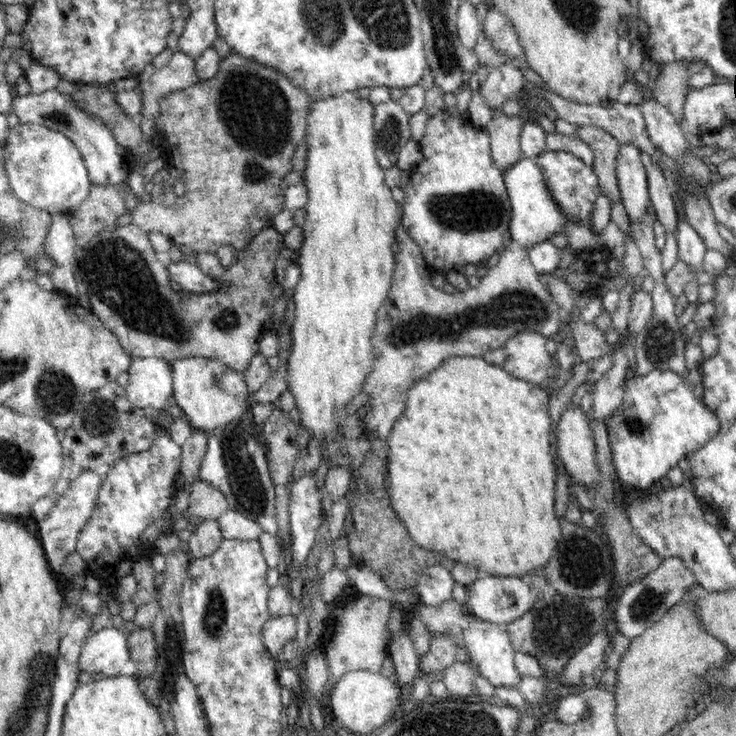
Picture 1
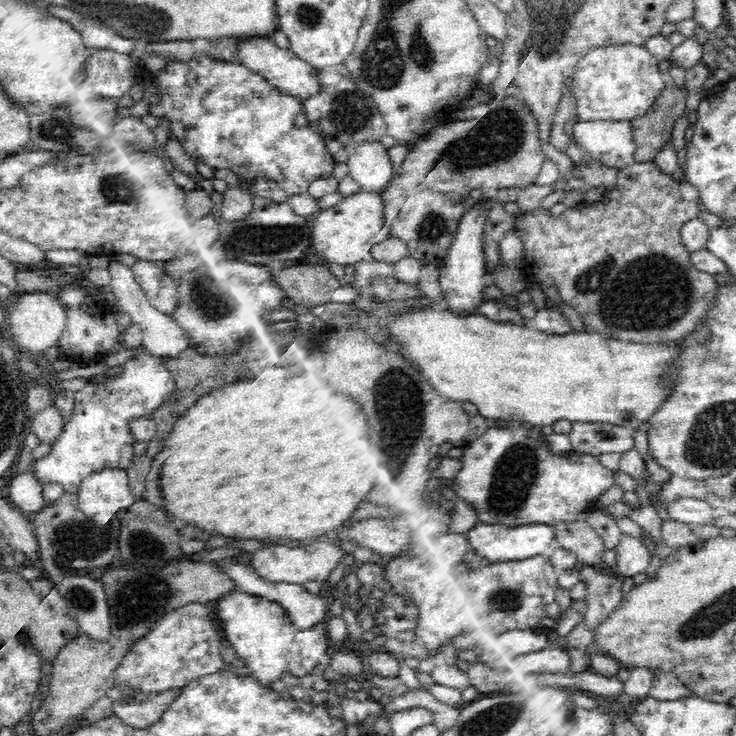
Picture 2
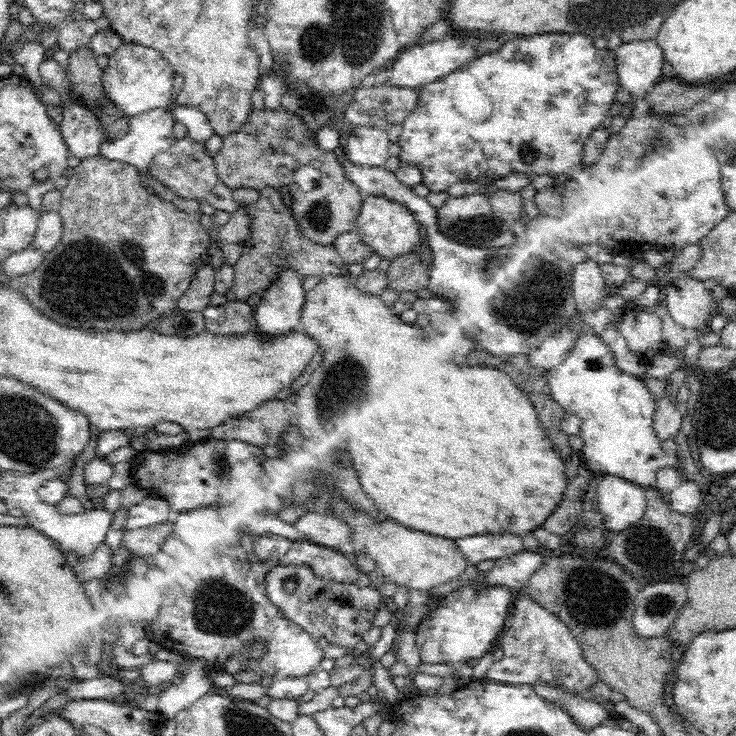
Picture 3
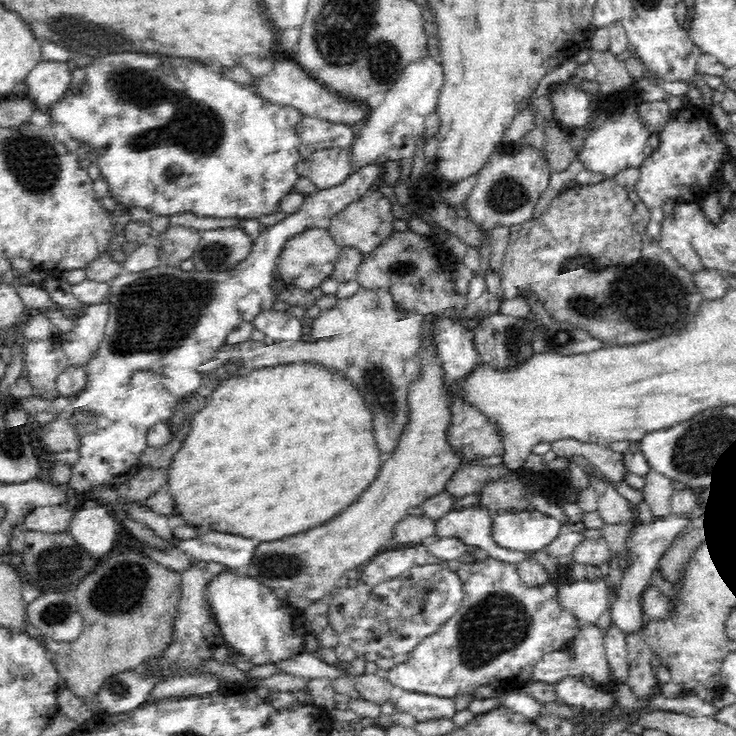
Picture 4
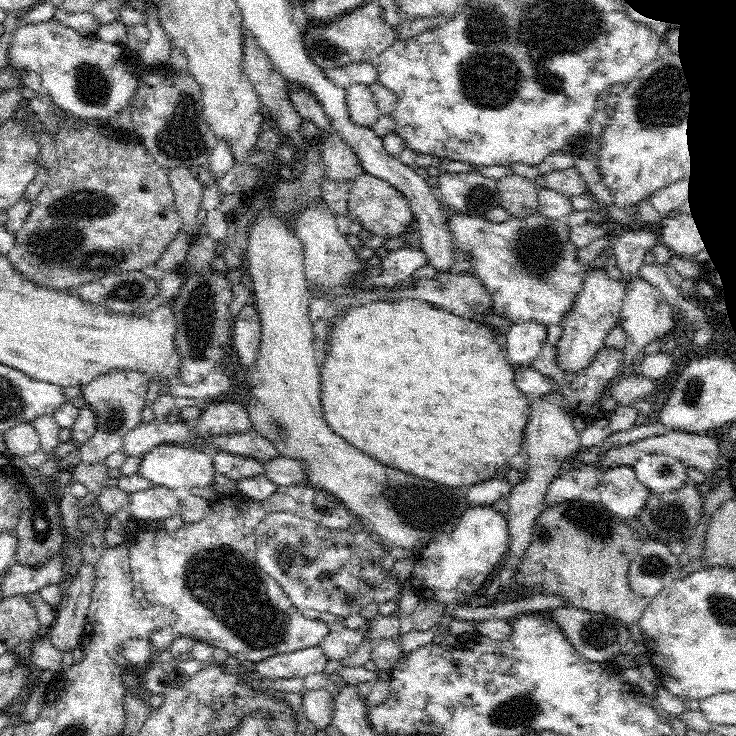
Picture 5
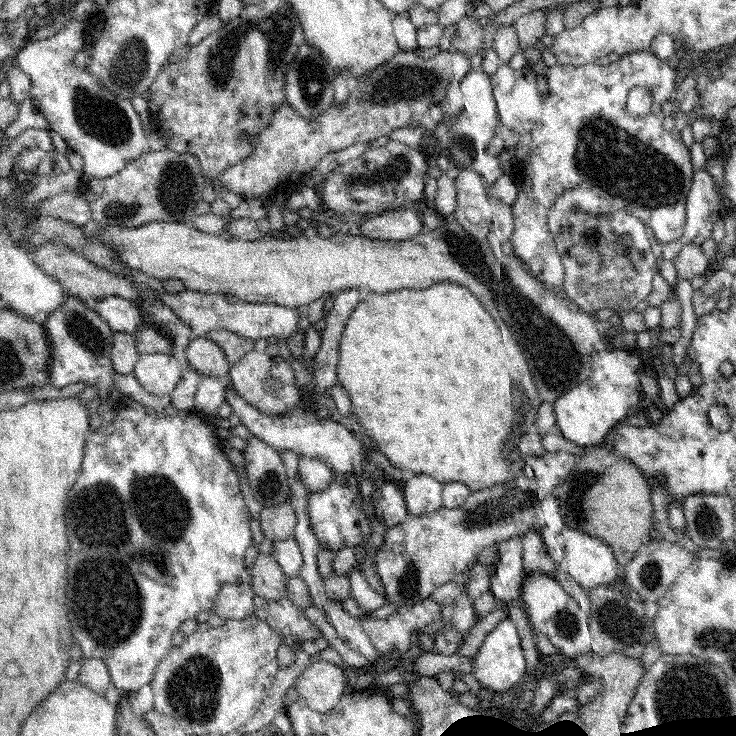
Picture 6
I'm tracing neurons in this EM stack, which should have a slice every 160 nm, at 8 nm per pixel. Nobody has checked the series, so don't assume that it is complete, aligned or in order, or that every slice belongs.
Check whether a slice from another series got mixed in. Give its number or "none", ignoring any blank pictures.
none

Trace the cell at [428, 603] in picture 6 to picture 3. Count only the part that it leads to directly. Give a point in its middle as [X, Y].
[642, 331]

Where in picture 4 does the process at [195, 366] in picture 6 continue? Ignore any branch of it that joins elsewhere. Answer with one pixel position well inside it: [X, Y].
[366, 224]

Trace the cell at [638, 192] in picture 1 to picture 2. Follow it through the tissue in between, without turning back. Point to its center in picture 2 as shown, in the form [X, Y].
[551, 661]

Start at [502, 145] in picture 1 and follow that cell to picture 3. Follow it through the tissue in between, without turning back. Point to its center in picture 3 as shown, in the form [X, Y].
[143, 543]

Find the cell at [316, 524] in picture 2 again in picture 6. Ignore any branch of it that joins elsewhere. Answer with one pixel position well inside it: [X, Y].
[440, 390]

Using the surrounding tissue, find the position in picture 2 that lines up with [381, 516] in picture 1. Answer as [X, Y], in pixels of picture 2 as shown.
[207, 384]

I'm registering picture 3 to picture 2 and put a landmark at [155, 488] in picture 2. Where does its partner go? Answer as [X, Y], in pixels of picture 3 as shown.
[584, 500]

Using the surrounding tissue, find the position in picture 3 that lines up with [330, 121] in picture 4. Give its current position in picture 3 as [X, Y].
[364, 94]

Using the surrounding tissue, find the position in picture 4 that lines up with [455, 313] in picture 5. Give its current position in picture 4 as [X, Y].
[260, 361]

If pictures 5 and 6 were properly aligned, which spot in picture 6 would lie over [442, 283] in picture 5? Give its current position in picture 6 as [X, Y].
[349, 432]

